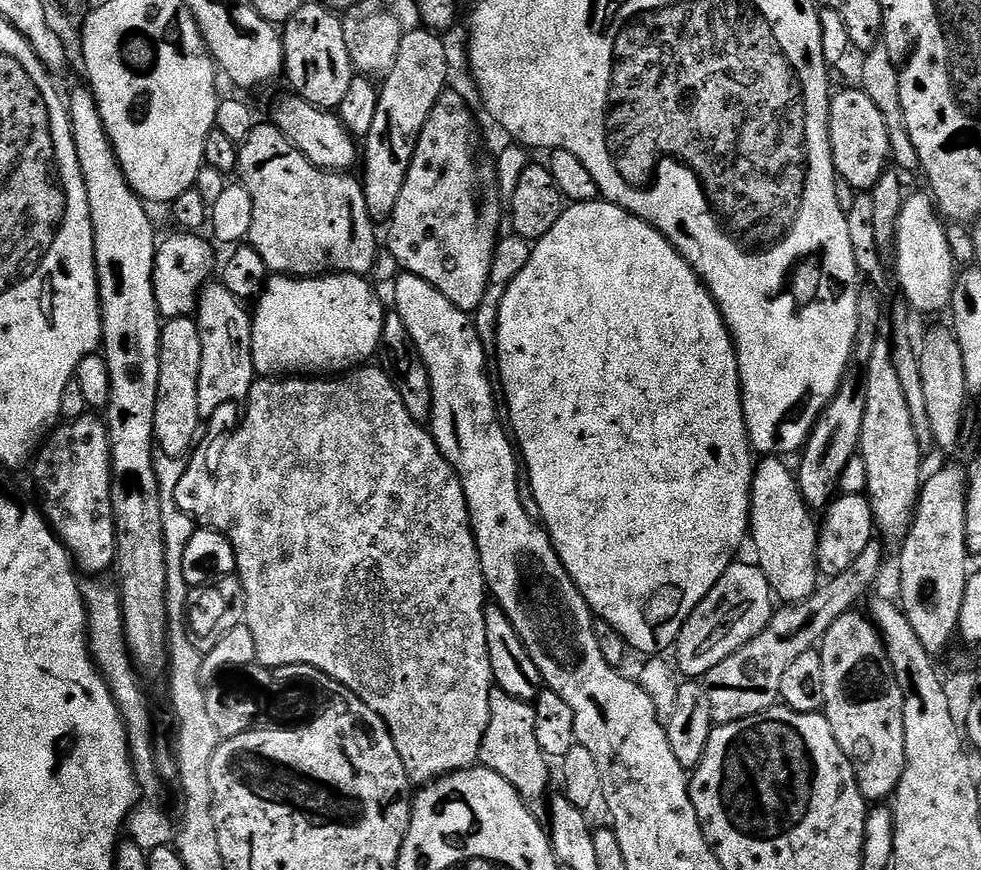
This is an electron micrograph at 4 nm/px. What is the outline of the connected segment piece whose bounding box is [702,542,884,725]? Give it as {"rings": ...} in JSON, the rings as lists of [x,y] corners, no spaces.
{"rings":[[[879,543],[866,546],[858,556],[858,562],[842,574],[831,577],[828,584],[821,583],[815,594],[797,604],[780,606],[773,611],[770,622],[758,638],[746,642],[730,658],[718,662],[714,670],[703,676],[702,683],[710,698],[712,719],[717,725],[729,724],[757,716],[767,708],[777,707],[782,690],[782,678],[793,664],[794,658],[813,651],[823,640],[826,630],[834,626],[842,614],[853,611],[856,604],[872,588],[872,583],[880,576],[880,567],[884,564],[884,552]]]}

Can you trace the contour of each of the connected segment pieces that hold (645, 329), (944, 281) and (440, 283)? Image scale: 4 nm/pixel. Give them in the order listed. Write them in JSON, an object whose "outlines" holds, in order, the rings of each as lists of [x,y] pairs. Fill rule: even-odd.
{"outlines":[[[[597,198],[585,204],[569,203],[563,209],[561,216],[549,232],[536,240],[532,244],[530,262],[526,262],[522,274],[514,278],[514,282],[508,284],[506,294],[502,298],[502,306],[498,314],[498,358],[494,361],[495,367],[500,367],[500,384],[504,387],[504,400],[508,403],[508,416],[512,419],[511,431],[514,433],[515,443],[518,445],[519,455],[526,465],[526,480],[532,483],[532,496],[536,499],[536,504],[540,507],[538,511],[539,519],[549,536],[552,537],[552,545],[556,547],[558,558],[562,566],[570,574],[570,578],[578,586],[582,598],[592,607],[593,613],[599,619],[610,622],[618,634],[628,643],[629,649],[645,652],[643,655],[648,658],[657,654],[664,654],[664,651],[671,649],[684,623],[690,618],[690,614],[710,594],[710,590],[722,578],[722,574],[737,559],[736,551],[749,539],[749,520],[751,518],[751,506],[753,504],[753,473],[754,473],[754,449],[748,442],[748,427],[744,421],[744,395],[740,392],[740,367],[736,357],[736,346],[732,342],[732,336],[728,332],[726,322],[720,313],[720,306],[708,292],[708,287],[701,284],[700,277],[688,263],[680,256],[680,252],[670,243],[664,235],[654,226],[650,226],[642,218],[622,210],[617,204],[609,204],[603,199]]],[[[927,191],[924,192],[916,192],[913,196],[911,193],[905,199],[904,209],[896,223],[894,257],[896,256],[900,288],[904,291],[903,299],[909,309],[929,314],[928,312],[940,312],[943,308],[945,311],[951,305],[958,265],[952,258],[945,225],[940,225],[937,205],[933,197]]],[[[446,90],[438,102],[434,102],[434,110],[430,118],[426,118],[422,134],[418,134],[414,162],[410,162],[410,170],[406,170],[406,183],[402,186],[402,194],[398,194],[398,206],[394,206],[394,214],[387,225],[388,248],[403,271],[430,282],[430,286],[446,294],[454,306],[472,314],[482,302],[490,282],[502,204],[492,195],[485,198],[484,205],[480,205],[480,128],[467,98],[452,91]]]]}

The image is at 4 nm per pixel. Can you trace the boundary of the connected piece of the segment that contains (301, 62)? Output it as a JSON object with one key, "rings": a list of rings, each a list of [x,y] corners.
{"rings":[[[305,2],[288,23],[283,25],[284,70],[293,93],[315,108],[339,109],[354,69],[350,62],[350,50],[346,50],[346,34],[342,34],[342,19],[327,3]]]}

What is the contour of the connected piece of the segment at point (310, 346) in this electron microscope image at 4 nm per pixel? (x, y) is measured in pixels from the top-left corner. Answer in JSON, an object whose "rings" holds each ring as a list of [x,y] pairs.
{"rings":[[[349,272],[311,278],[280,274],[269,279],[252,316],[252,357],[257,377],[344,374],[367,365],[368,359],[381,351],[386,315],[379,294],[368,282]]]}

